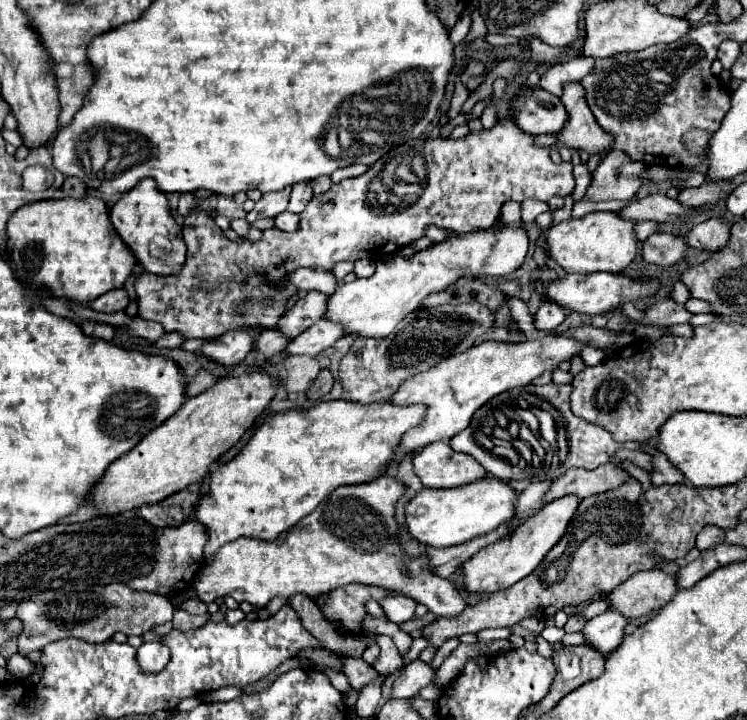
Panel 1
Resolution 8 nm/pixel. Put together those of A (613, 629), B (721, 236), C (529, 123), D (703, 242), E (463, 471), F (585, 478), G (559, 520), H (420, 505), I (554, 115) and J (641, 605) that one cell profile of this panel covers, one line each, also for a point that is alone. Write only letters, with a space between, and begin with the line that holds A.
A
B D
C I
E
F
G
H
J

